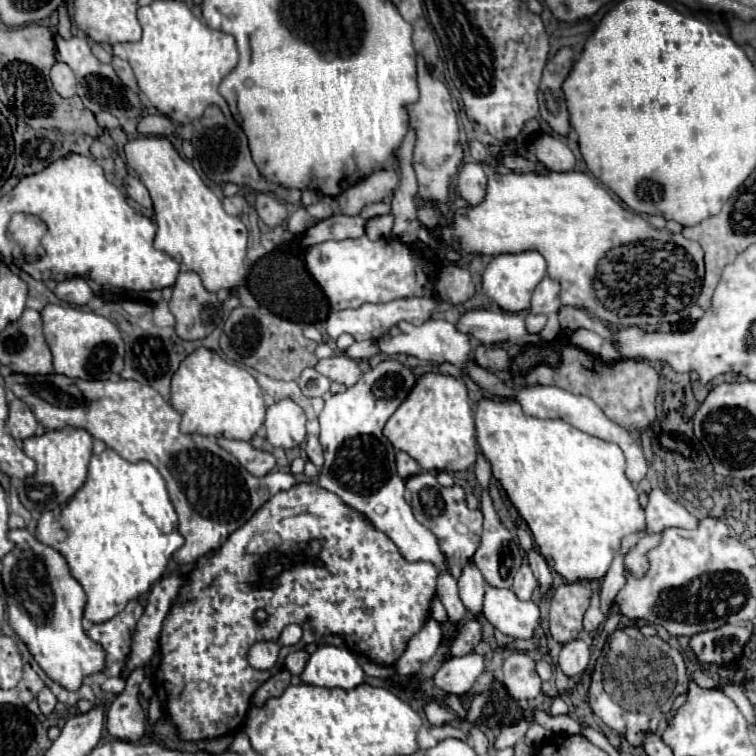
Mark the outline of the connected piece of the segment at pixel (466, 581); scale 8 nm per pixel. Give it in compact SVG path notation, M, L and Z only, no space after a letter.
M467 563L457 585L459 585L459 597L461 597L463 605L467 607L467 611L471 611L473 615L481 615L485 587L487 587L481 571L477 571L477 567L473 567L473 563Z

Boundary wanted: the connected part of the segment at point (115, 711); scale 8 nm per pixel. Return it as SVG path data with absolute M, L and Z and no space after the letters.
M137 667L129 673L125 691L113 699L107 709L107 731L121 741L139 741L147 731L147 715L139 703L139 685L145 679L145 669Z

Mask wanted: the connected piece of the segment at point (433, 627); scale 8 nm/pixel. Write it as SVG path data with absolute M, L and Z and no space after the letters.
M429 617L425 627L409 641L405 653L395 663L397 675L399 677L411 677L413 673L417 673L435 655L441 641L443 641L441 627L433 617Z

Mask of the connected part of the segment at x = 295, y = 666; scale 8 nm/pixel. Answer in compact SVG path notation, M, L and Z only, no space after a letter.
M303 649L293 651L293 653L289 653L287 659L285 659L285 669L291 671L291 675L301 675L301 671L305 669L307 659L309 659L309 653L307 653L307 651L303 651Z

